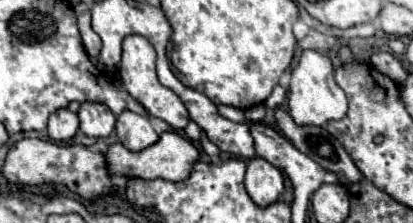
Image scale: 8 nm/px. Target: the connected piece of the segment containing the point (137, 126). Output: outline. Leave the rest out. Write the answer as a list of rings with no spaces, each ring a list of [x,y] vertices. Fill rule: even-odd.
[[[124,111],[116,121],[116,133],[120,143],[130,151],[142,151],[158,141],[158,133],[152,129],[150,117]]]

